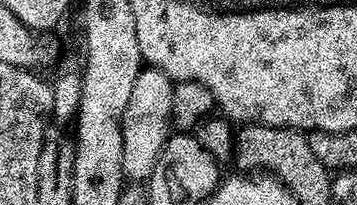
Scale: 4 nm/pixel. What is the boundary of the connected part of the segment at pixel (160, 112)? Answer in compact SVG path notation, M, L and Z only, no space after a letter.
M154 68L140 70L133 80L133 92L129 104L125 104L121 128L121 164L123 177L139 184L147 180L161 156L169 137L169 123L173 108L173 83L165 72Z

